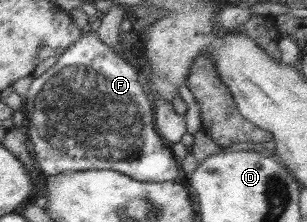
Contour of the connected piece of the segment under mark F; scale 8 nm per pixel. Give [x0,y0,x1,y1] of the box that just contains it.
[22,32,180,182]

